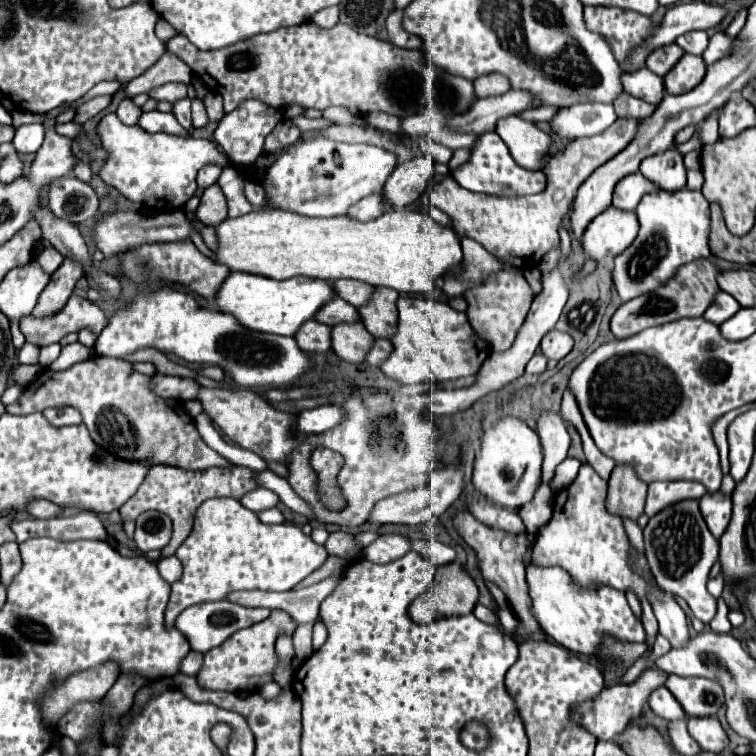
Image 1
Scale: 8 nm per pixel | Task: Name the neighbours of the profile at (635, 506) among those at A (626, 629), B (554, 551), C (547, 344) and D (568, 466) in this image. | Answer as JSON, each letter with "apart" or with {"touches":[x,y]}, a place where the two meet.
{"A":"apart","B":{"touches":[606,506]},"C":"apart","D":"apart"}

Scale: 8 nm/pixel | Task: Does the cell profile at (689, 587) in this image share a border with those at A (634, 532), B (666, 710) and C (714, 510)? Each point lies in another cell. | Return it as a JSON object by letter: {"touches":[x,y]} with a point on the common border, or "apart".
{"A":{"touches":[643,540]},"B":"apart","C":{"touches":[705,521]}}

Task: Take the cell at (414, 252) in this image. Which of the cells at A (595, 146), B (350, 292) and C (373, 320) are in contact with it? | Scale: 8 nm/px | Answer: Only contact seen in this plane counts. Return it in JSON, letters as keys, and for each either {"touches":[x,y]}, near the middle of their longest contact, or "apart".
{"A":{"touches":[456,231]},"B":{"touches":[356,279]},"C":{"touches":[390,287]}}

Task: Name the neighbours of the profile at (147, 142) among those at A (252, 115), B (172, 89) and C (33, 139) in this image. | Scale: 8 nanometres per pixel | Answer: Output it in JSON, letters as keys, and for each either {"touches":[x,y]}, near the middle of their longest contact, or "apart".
{"A":{"touches":[221,150]},"B":"apart","C":"apart"}

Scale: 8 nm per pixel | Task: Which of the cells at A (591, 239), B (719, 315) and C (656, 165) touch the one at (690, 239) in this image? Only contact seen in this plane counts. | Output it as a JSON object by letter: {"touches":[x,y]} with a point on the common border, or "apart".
{"A":{"touches":[634,238]},"B":"apart","C":{"touches":[673,190]}}

